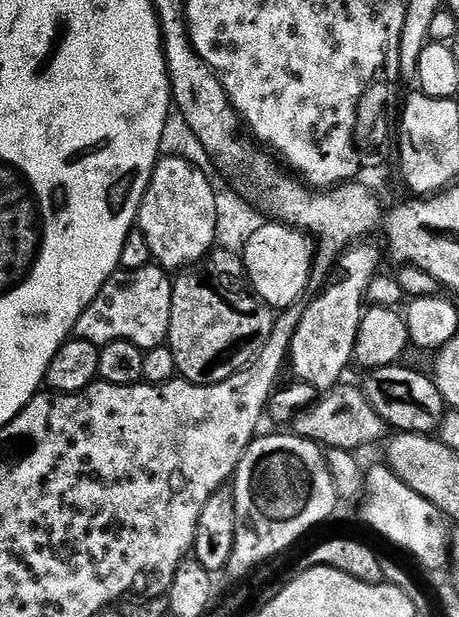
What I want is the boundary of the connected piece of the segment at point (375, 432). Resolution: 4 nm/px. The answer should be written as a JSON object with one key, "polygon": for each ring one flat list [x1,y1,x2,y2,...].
{"polygon":[[339,384,331,389,320,402,315,401,307,407,294,424,293,431,322,446,357,451,358,447,380,439,386,429,386,423,373,410,367,398,357,386]]}

